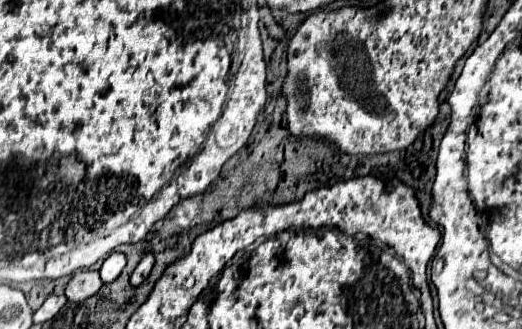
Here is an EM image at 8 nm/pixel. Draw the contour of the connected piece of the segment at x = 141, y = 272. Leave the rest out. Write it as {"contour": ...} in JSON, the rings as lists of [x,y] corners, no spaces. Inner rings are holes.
{"contour":[[[147,253],[147,255],[139,261],[139,265],[135,267],[135,271],[131,273],[131,283],[133,283],[133,287],[139,287],[139,285],[147,279],[147,275],[151,273],[151,269],[153,269],[153,255]]]}

